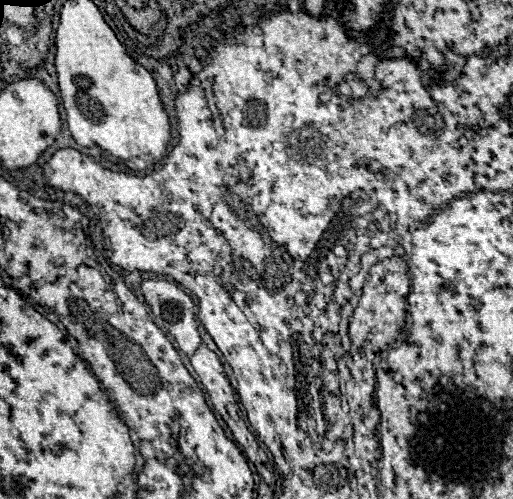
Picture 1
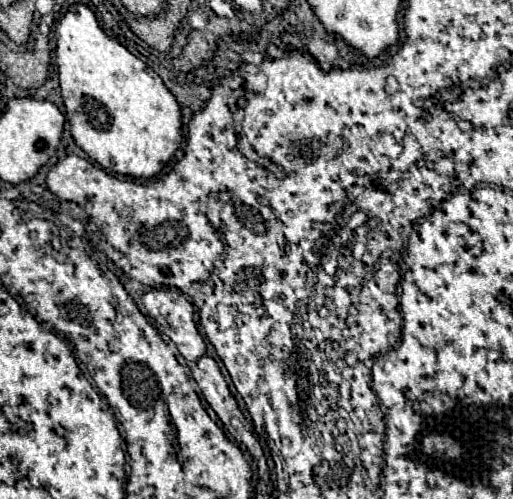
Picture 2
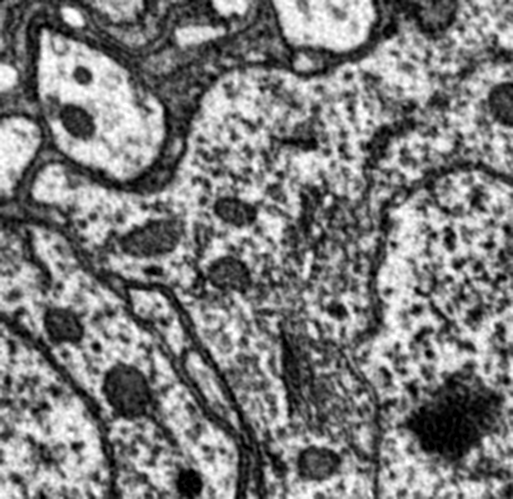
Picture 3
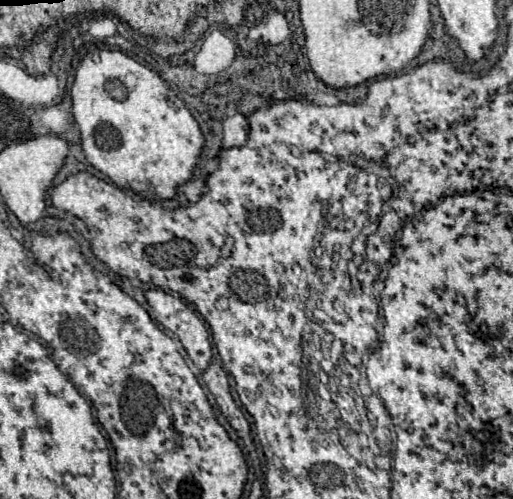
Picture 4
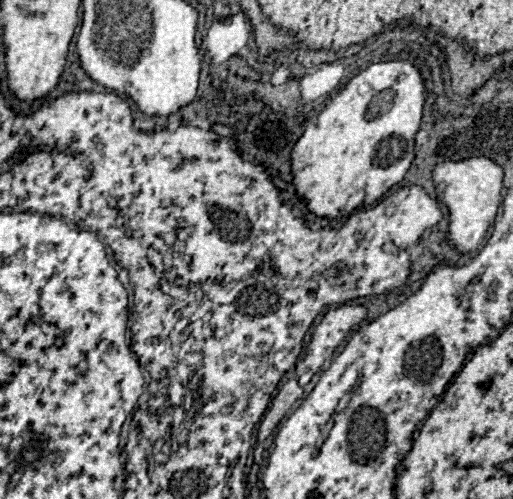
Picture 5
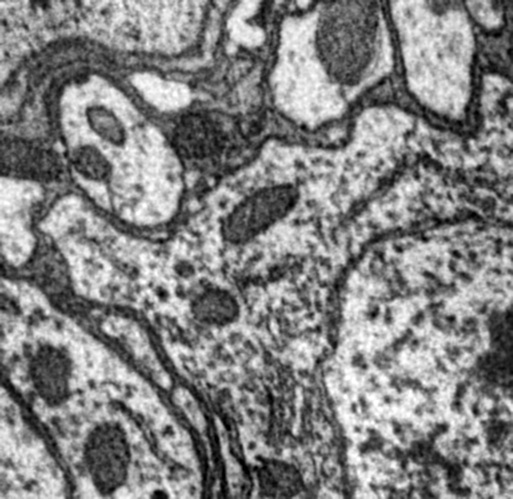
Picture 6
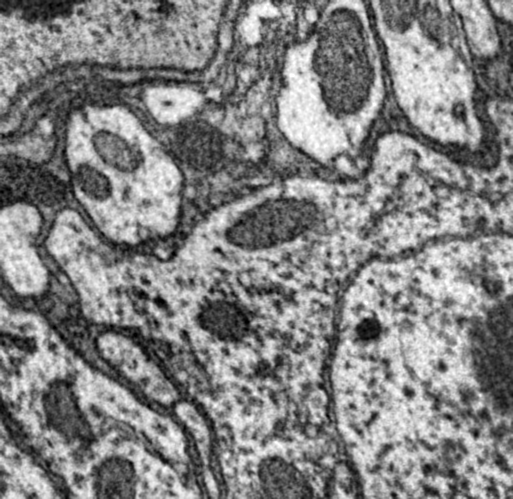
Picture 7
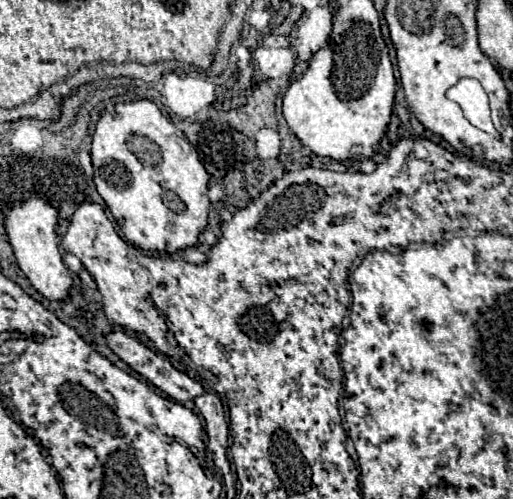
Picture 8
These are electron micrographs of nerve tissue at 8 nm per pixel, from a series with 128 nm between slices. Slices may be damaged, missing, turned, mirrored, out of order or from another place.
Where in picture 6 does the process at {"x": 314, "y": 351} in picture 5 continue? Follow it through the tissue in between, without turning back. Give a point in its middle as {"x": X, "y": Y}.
{"x": 135, "y": 340}

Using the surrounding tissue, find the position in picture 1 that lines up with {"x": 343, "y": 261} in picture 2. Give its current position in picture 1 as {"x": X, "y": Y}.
{"x": 343, "y": 257}

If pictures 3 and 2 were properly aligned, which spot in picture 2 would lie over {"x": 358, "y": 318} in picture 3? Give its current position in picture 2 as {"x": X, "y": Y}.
{"x": 373, "y": 334}

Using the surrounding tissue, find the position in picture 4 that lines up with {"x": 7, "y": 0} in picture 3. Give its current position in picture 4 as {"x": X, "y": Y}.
{"x": 45, "y": 13}

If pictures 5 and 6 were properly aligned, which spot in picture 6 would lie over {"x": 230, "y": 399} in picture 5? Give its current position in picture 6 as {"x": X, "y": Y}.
{"x": 242, "y": 399}

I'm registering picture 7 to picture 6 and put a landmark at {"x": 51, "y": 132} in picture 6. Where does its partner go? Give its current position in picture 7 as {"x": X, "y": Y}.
{"x": 44, "y": 144}

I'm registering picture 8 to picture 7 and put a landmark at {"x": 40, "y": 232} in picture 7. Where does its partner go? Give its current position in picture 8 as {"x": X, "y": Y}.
{"x": 55, "y": 217}

